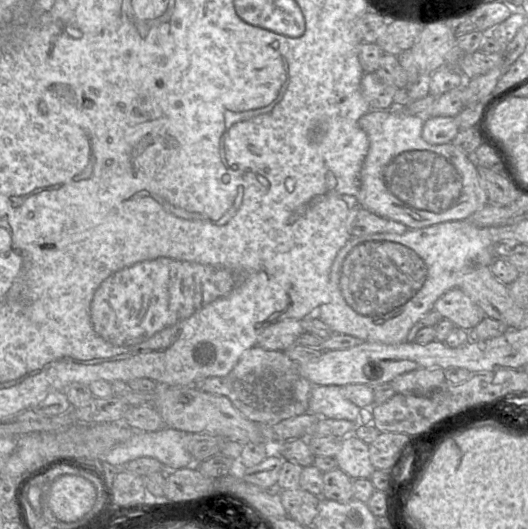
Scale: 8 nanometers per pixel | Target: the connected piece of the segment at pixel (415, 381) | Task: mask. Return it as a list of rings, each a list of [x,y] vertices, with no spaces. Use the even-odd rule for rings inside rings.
[[[419,368],[395,377],[390,383],[396,393],[429,394],[445,380],[442,368]]]

